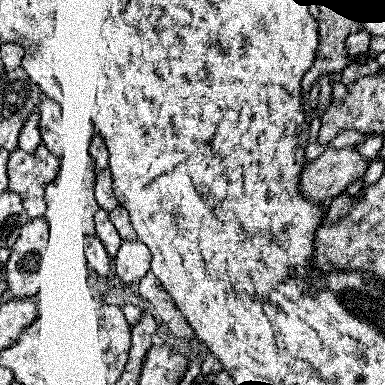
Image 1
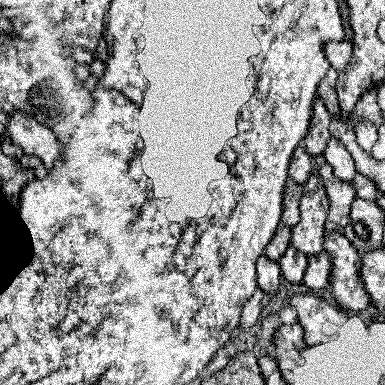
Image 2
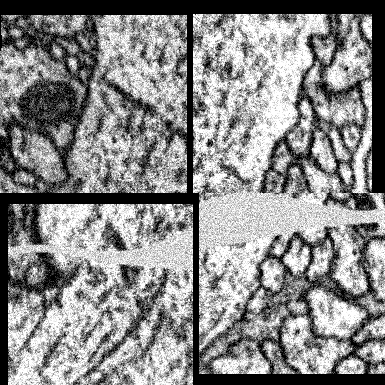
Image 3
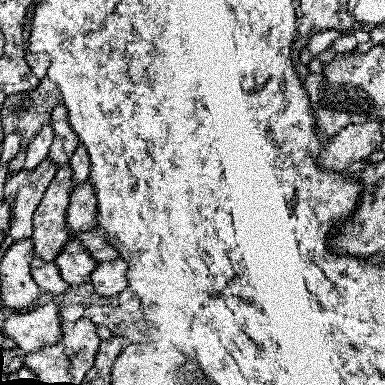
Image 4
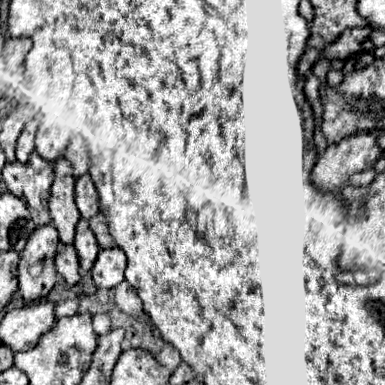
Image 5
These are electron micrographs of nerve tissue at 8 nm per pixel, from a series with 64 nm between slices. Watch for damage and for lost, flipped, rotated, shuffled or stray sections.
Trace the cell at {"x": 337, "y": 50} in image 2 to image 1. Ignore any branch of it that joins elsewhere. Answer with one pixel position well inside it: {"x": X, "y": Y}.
{"x": 11, "y": 53}

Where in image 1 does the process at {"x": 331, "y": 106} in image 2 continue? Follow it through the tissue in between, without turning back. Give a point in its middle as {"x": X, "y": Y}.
{"x": 4, "y": 104}

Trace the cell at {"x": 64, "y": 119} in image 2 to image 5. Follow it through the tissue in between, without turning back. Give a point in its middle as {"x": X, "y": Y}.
{"x": 384, "y": 94}

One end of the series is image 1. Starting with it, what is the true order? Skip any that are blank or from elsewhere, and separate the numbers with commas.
1, 5, 4, 3, 2

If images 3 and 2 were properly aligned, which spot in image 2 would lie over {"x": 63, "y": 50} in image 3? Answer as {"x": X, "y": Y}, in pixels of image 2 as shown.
{"x": 69, "y": 64}

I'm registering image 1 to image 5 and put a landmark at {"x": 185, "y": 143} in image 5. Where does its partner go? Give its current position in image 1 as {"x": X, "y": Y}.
{"x": 232, "y": 144}

